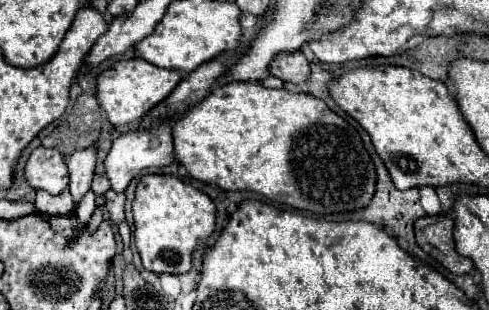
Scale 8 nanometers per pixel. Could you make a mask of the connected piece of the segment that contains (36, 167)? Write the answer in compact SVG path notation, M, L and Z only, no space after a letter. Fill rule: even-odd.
M35 149L25 165L25 177L31 187L45 189L51 195L57 195L69 187L69 171L65 165L65 157L57 149Z

